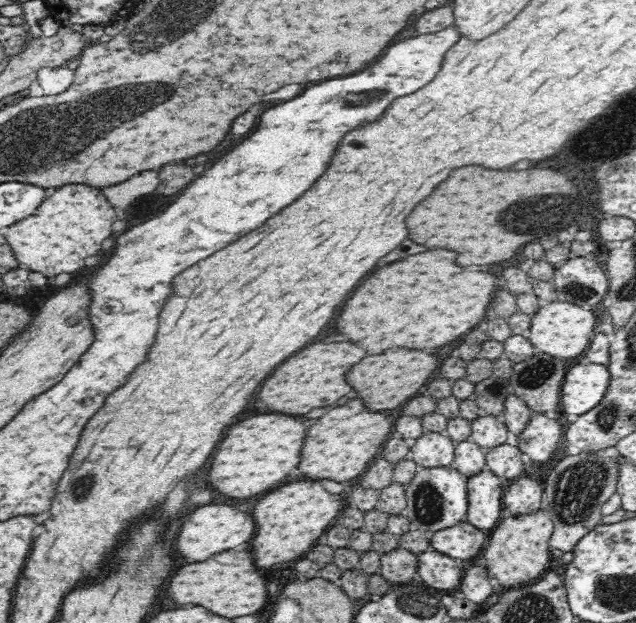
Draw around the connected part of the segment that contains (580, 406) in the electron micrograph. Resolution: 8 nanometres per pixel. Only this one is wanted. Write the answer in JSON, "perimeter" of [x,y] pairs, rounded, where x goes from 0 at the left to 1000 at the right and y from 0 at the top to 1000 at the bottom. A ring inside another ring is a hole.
{"perimeter":[[[907,583],[887,602],[881,665],[915,666],[942,650],[954,631],[959,597],[945,584]]]}

